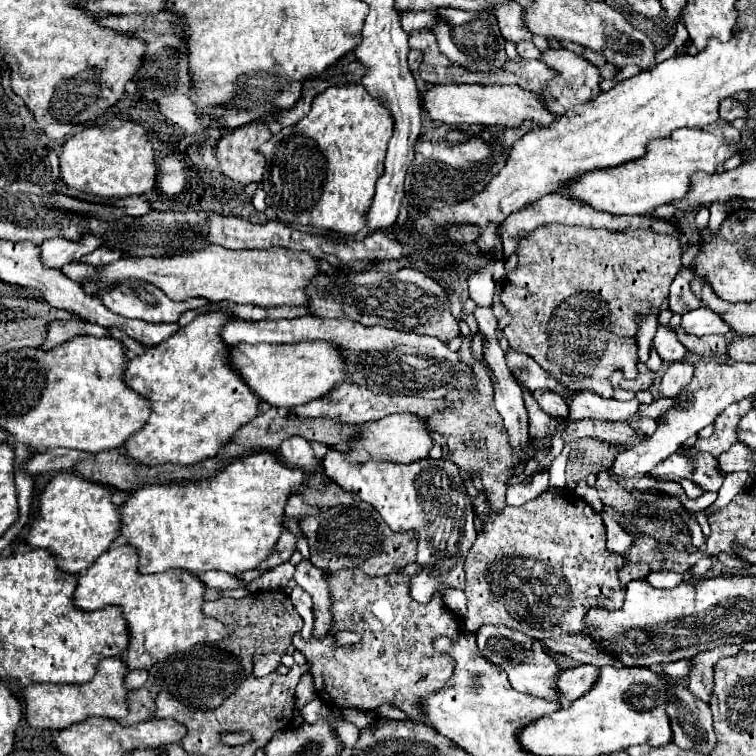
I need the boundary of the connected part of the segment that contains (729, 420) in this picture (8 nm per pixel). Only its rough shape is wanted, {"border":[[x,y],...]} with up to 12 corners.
{"border":[[755,397],[729,405],[717,415],[713,435],[697,439],[692,454],[721,455],[735,445],[741,417]]}

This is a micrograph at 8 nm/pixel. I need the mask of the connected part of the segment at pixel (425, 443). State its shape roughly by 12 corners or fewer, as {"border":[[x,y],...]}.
{"border":[[411,413],[369,423],[351,461],[411,463],[433,449],[427,421]]}

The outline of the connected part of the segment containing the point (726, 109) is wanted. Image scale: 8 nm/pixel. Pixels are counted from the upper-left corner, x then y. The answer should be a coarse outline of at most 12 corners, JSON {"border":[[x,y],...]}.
{"border":[[735,98],[721,102],[719,113],[733,121],[745,117],[745,105]]}

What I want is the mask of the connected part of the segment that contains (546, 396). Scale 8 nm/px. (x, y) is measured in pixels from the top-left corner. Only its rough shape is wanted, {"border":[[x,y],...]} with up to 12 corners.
{"border":[[539,389],[537,403],[551,417],[567,417],[569,407],[563,397]]}

